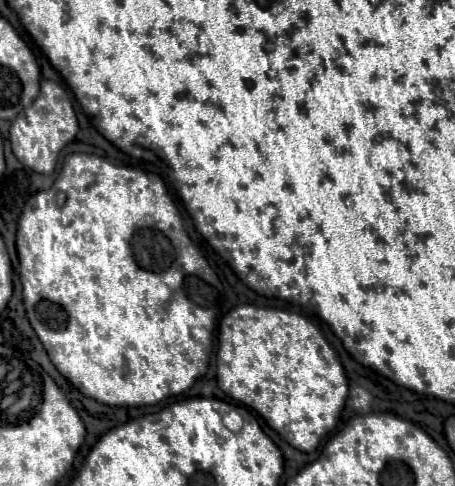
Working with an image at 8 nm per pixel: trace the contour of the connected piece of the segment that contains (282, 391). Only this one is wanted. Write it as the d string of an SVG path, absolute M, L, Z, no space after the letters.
M251 304L233 308L219 324L217 384L229 398L253 408L277 434L301 452L313 452L319 442L335 430L349 390L337 354L313 322L295 312L257 308Z

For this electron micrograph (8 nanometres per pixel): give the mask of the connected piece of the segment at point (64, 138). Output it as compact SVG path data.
M43 80L41 94L37 96L37 100L31 104L31 108L25 108L23 114L17 116L17 120L11 124L9 140L13 154L23 166L39 174L51 174L55 170L59 152L76 138L78 131L74 107L67 92L57 82Z

